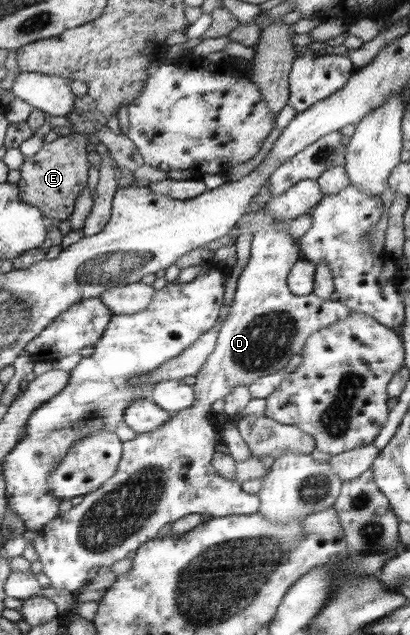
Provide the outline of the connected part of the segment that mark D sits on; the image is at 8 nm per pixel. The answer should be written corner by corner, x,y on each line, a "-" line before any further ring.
305,179
294,184
285,193
274,196
264,206
266,214
272,216
274,223
258,230
252,238
250,255
247,264
236,282
234,299
228,318
222,324
217,339
217,346
205,362
201,371
195,376
196,384
194,404
185,411
165,422
157,431
137,435
134,440
126,442
124,455
116,474
103,483
97,490
83,496
83,502
52,520
34,538
34,549
39,554
39,562
43,564
43,573
51,581
51,589
62,589
74,595
80,594
89,582
87,572
95,566
109,566
127,558
143,543
157,538
157,532
179,518
187,515
204,515
223,518
229,515
253,515
259,512
262,502
255,493
248,493
237,480
227,480
219,472
213,470
215,440
213,428
209,424
211,408
220,399
234,392
239,385
249,387
255,380
273,374
291,361
294,354
299,354
306,340
314,332
327,328
340,320
345,320
352,310
341,301
323,299
313,294
295,296
290,291
289,276
294,264
302,258
297,238
284,227
290,220
303,214
311,214
312,210
324,198
317,180

